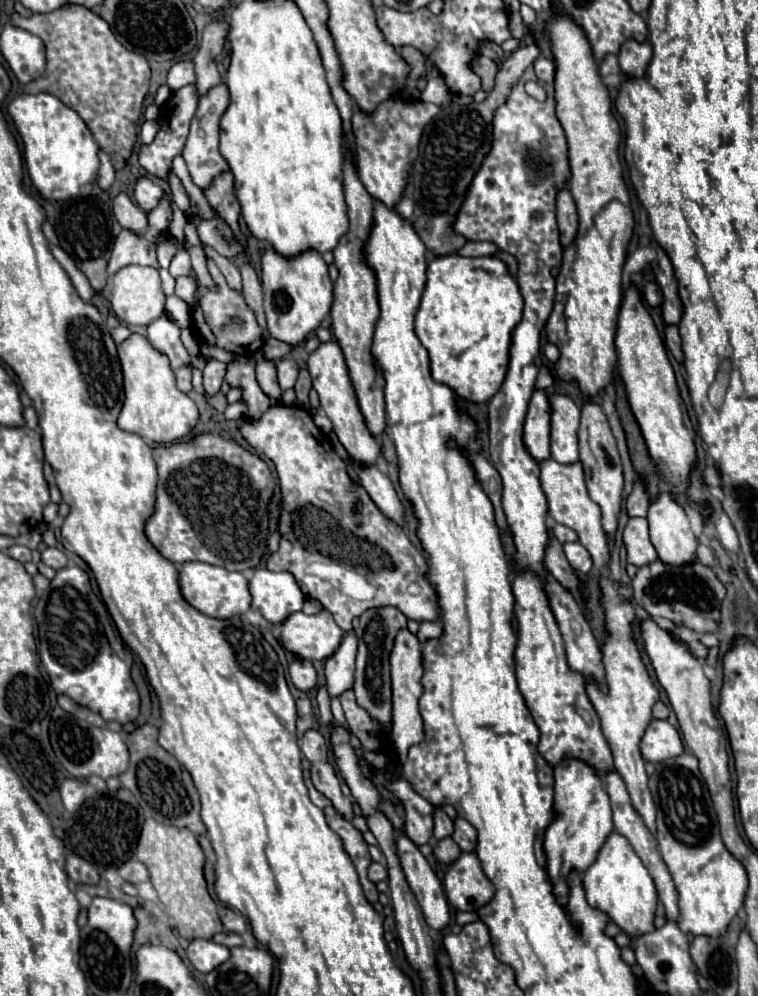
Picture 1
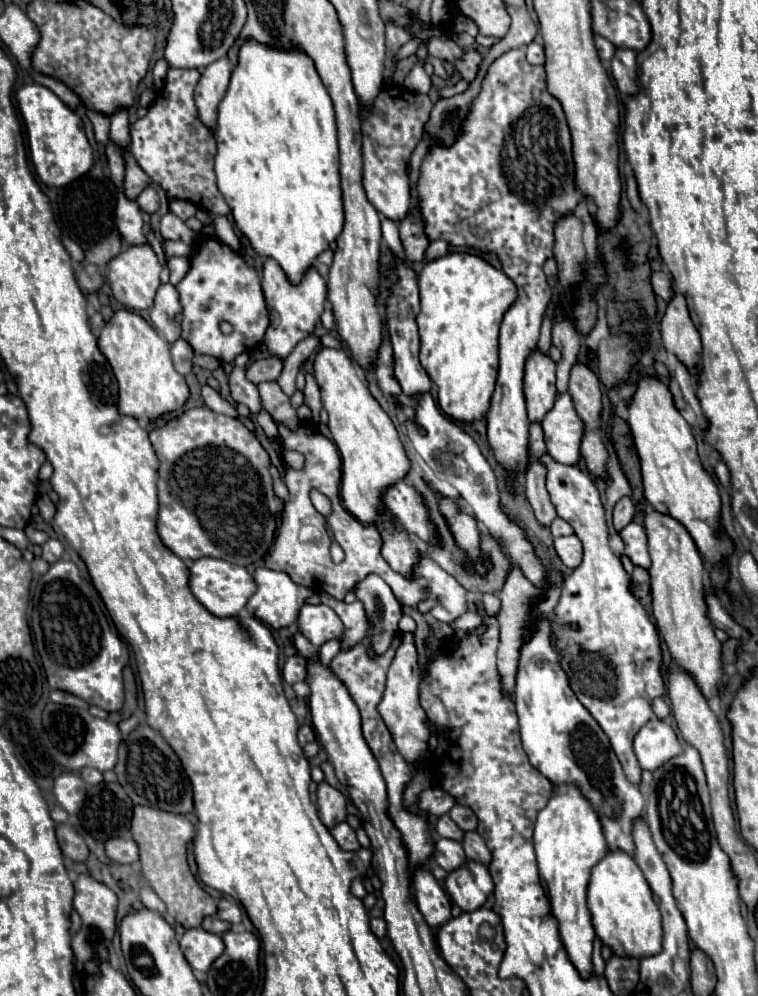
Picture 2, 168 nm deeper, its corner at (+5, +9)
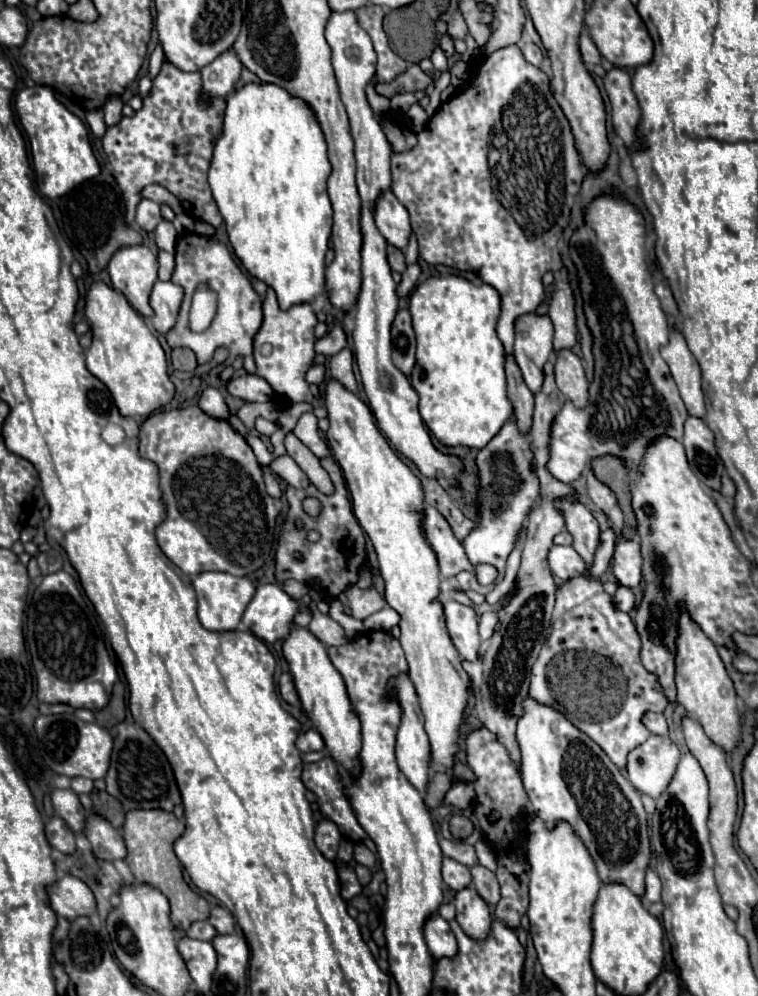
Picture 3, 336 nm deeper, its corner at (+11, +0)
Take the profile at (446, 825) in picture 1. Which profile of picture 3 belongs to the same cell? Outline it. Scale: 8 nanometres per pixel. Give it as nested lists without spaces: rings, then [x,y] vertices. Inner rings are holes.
[[[440,838],[440,848],[442,848],[444,856],[454,858],[456,862],[460,862],[460,864],[464,864],[464,866],[474,866],[474,864],[478,862],[476,852],[474,852],[474,846],[464,844],[464,842],[460,842],[460,840]]]

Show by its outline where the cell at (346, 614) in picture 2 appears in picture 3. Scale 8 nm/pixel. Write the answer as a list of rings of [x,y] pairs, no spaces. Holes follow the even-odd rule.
[[[356,584],[350,586],[346,592],[346,598],[348,598],[348,606],[350,606],[350,612],[352,612],[352,618],[358,618],[358,620],[366,620],[370,614],[378,612],[384,602],[380,598],[380,594],[370,588],[370,590],[360,590]]]

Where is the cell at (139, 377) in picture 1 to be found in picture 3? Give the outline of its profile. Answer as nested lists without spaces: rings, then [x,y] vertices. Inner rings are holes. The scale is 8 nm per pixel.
[[[96,282],[86,296],[86,316],[92,324],[92,346],[86,352],[88,370],[102,380],[120,414],[148,418],[174,398],[174,384],[168,376],[168,360],[156,336],[148,330],[142,316],[130,308],[126,298],[110,286]]]

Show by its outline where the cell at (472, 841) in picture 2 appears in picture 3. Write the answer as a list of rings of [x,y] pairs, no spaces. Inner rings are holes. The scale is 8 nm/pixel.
[[[474,864],[470,868],[472,872],[472,886],[474,890],[490,904],[494,906],[500,900],[500,888],[498,888],[498,880],[496,874],[490,872],[488,868],[484,868],[482,864]]]

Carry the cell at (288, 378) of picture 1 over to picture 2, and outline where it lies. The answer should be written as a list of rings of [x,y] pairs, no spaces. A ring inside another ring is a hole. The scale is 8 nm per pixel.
[[[264,357],[254,361],[250,367],[246,367],[246,379],[252,383],[262,383],[262,381],[276,381],[282,371],[282,361],[276,357]]]

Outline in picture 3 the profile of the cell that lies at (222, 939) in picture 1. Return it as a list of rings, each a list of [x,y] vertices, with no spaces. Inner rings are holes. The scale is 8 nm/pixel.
[[[194,922],[186,934],[196,940],[212,940],[216,936],[216,930],[208,922]]]

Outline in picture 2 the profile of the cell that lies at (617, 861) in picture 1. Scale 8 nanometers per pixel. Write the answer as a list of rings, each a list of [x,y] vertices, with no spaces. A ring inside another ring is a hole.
[[[608,853],[592,869],[592,877],[590,877],[590,885],[588,885],[588,909],[592,913],[592,925],[594,925],[596,937],[614,955],[644,959],[644,957],[658,955],[662,951],[662,919],[660,919],[658,905],[652,899],[652,889],[646,881],[644,873],[636,865],[636,861],[632,857],[628,857],[628,853]]]

